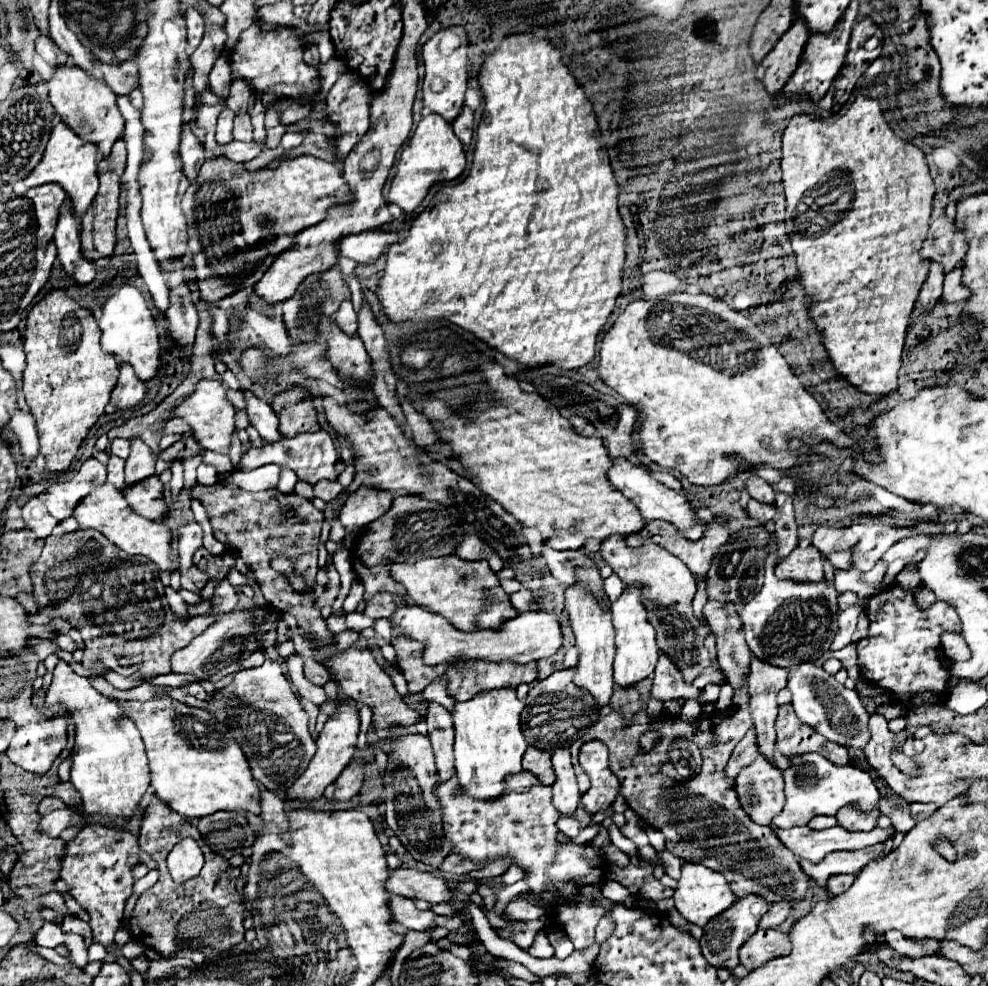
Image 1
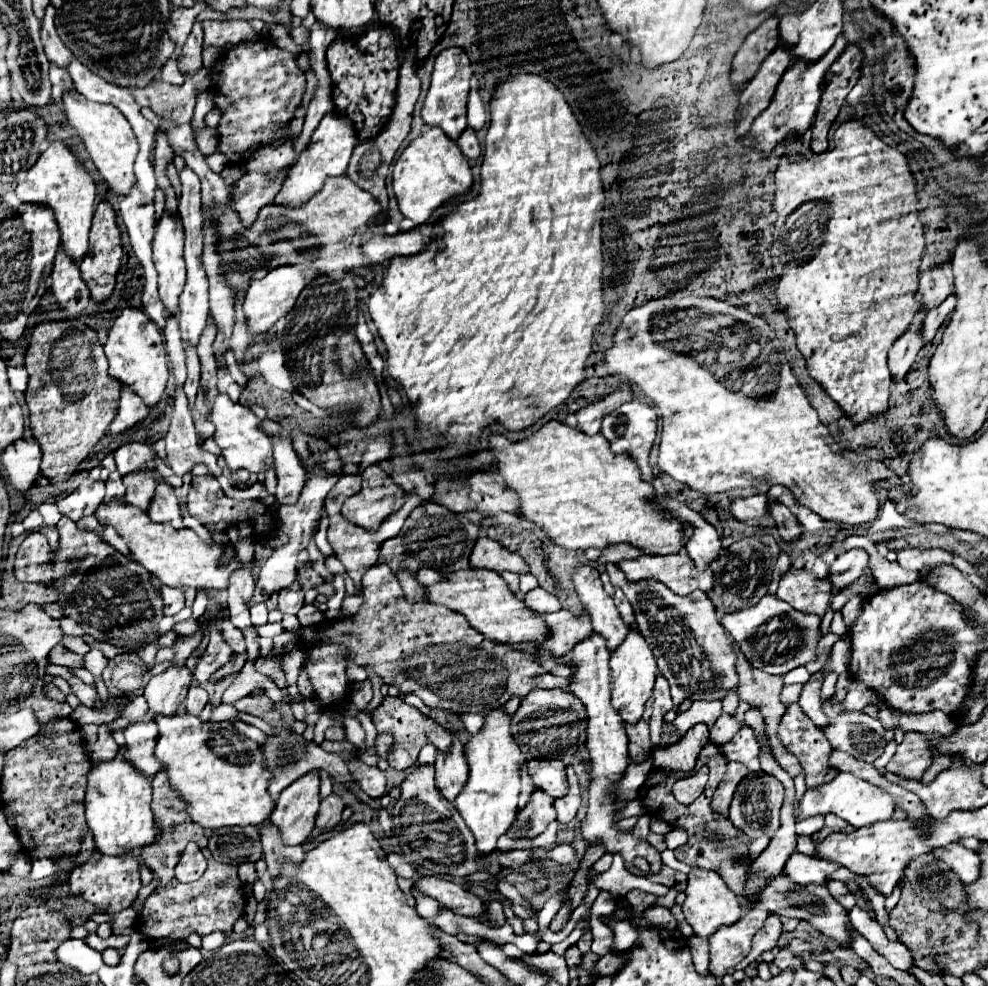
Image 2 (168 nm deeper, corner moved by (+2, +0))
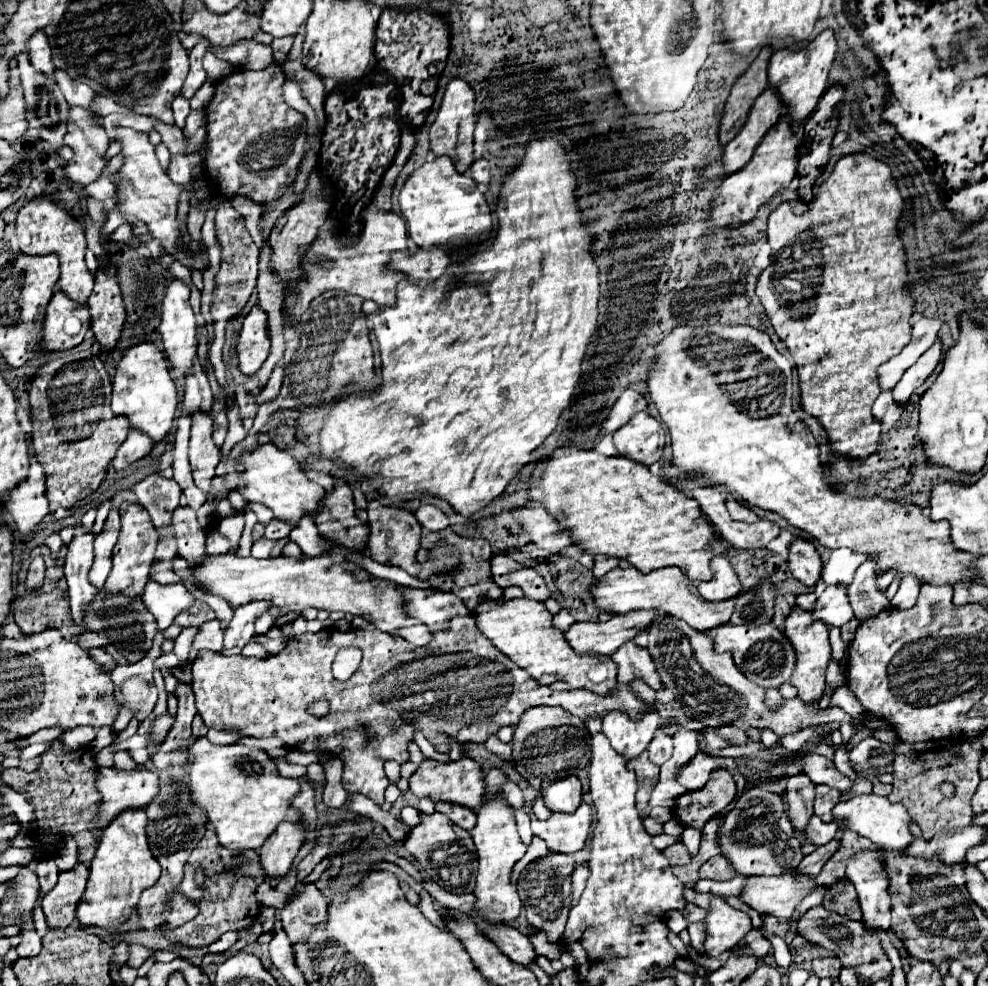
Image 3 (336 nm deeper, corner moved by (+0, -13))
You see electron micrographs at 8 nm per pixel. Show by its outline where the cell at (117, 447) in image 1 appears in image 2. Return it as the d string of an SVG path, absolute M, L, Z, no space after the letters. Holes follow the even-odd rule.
M131 442L121 446L115 452L117 470L121 476L131 474L133 470L155 470L155 456L147 444Z

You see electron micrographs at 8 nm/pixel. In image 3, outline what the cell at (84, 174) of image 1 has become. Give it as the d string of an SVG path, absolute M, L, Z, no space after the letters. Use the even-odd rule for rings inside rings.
M49 195L33 197L33 199L27 199L23 207L17 211L17 235L19 235L19 249L27 255L57 253L61 261L59 289L79 303L87 301L87 297L93 291L93 273L85 265L87 239L79 219L75 219L71 213L59 207Z

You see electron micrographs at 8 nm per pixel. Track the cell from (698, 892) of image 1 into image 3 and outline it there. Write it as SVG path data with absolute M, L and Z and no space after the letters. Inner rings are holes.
M711 895L709 909L703 923L707 929L705 951L709 957L719 957L723 951L735 947L753 927L749 915L733 909L719 895Z

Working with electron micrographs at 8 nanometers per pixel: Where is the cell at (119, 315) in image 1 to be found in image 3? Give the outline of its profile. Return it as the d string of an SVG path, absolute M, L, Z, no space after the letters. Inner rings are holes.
M141 341L125 349L113 377L111 411L115 415L127 415L131 427L145 431L153 441L163 441L175 419L180 403L177 385L185 385L179 370L173 369L165 353L153 341Z

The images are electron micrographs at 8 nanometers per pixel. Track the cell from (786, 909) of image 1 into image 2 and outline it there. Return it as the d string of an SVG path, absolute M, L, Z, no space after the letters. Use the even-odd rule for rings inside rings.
M773 914L773 916L767 918L765 926L755 934L755 938L753 938L753 948L751 948L749 956L747 956L743 962L739 962L737 968L743 970L743 968L747 968L749 964L757 962L757 958L759 958L763 952L773 950L773 948L777 946L779 936L781 936L781 920L779 920L779 916Z

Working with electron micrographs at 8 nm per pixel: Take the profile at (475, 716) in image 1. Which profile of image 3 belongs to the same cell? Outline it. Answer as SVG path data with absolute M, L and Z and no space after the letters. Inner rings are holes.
M493 767L485 775L485 795L481 801L481 807L477 811L477 825L469 831L469 835L475 841L477 847L477 885L475 885L475 897L477 897L477 915L489 923L509 923L519 915L521 909L521 899L517 895L517 889L511 885L511 869L515 861L519 861L527 847L521 841L515 825L515 809L509 805L503 785L507 781L507 775L503 769Z

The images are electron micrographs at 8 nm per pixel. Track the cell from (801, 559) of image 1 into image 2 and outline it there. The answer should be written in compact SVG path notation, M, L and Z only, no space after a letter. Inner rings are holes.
M805 568L799 572L789 570L779 582L777 598L789 602L803 614L817 614L819 618L823 618L831 602L831 584L821 580L815 582L811 572Z

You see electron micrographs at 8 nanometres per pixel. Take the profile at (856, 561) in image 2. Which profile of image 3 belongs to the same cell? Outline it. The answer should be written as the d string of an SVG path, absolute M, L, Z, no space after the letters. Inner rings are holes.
M827 585L817 599L813 615L829 627L843 627L845 623L849 623L853 619L853 611L847 599L847 585Z

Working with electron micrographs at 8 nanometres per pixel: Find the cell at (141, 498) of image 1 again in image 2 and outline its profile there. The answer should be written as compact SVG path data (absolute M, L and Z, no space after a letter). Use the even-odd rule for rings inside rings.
M165 482L157 486L155 498L153 498L151 508L149 508L149 518L153 522L159 522L159 524L171 524L175 530L183 528L181 508L179 508L179 500L175 496L173 486L169 486Z

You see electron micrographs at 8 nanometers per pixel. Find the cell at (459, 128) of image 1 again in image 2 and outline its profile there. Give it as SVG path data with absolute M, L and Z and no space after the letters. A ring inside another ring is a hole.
M467 128L467 130L459 136L457 146L461 148L461 152L463 152L469 160L477 160L479 154L481 154L481 146L479 146L477 134L475 134L471 128Z

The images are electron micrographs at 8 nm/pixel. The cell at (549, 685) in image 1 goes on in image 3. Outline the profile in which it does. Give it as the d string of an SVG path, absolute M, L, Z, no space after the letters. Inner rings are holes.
M537 705L527 709L521 715L521 721L515 727L515 735L511 739L513 759L517 763L517 771L525 777L535 789L545 781L555 781L565 775L573 775L589 763L589 731L583 721L575 715L567 713L561 707ZM561 727L561 729L559 729ZM575 727L575 729L565 729Z

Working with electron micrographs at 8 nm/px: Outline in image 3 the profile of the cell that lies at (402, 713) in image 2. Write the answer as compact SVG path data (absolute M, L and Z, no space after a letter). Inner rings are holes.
M463 755L457 761L449 761L449 763L441 763L435 759L425 759L417 771L411 775L409 779L409 791L417 797L431 797L431 801L437 799L447 799L451 803L459 803L459 805L467 805L473 811L479 809L481 803L481 795L483 795L483 775L481 775L481 767L467 755Z

